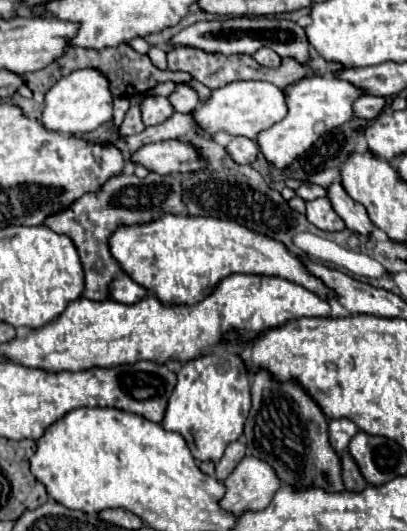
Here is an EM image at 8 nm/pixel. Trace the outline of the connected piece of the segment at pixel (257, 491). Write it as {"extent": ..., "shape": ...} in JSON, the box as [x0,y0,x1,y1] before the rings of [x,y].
{"extent":[222,456,280,514],"shape":[[[244,456],[224,484],[226,496],[222,498],[222,508],[242,514],[246,510],[266,508],[280,488],[280,478],[268,462],[256,456]]]}

